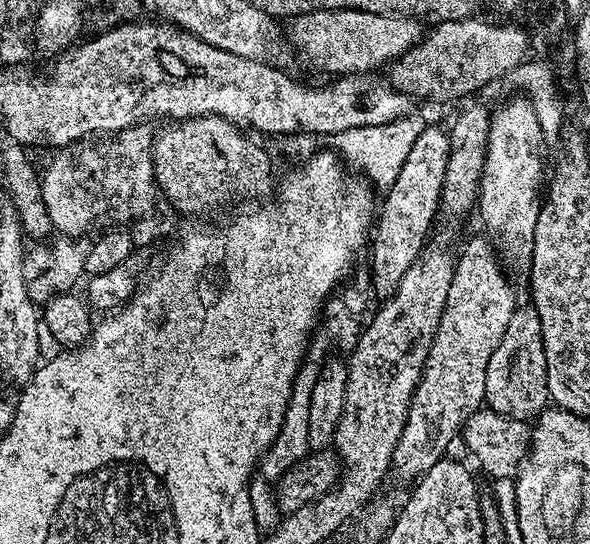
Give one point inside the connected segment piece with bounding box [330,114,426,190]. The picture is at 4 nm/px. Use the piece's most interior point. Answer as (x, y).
(377, 152)

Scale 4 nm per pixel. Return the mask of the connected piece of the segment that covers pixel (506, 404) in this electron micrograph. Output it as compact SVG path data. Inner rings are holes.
M530 302L521 303L510 314L510 323L502 334L502 342L494 346L494 354L490 354L490 366L486 366L486 394L484 404L508 419L531 421L537 414L549 407L548 371L546 370L546 346L542 342L542 322L538 318L538 310Z

